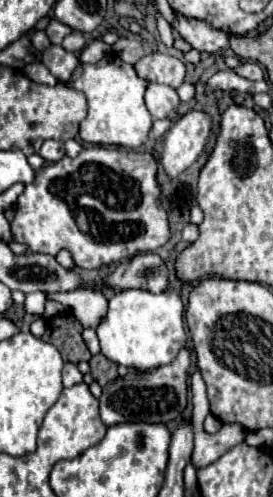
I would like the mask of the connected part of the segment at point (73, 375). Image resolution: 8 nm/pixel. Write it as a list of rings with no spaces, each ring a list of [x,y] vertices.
[[[66,364],[64,370],[62,370],[62,380],[64,380],[64,386],[74,386],[78,380],[82,380],[82,374],[78,372],[78,368],[74,364]]]

